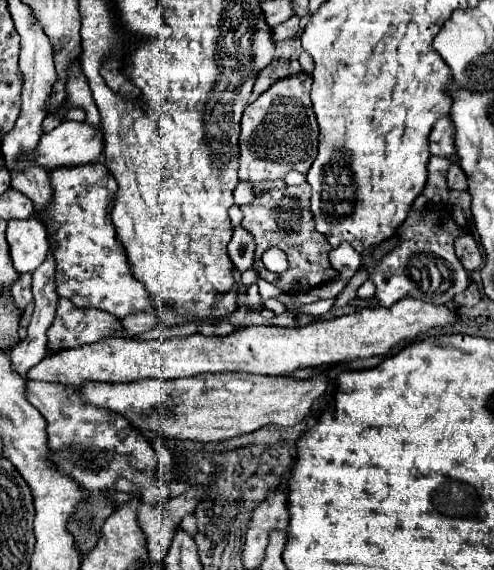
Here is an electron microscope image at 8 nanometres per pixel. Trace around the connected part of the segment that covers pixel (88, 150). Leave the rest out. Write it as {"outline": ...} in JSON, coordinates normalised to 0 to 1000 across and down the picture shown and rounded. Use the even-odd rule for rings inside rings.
{"outline":[[[136,211],[83,239],[67,284],[95,298],[111,291],[160,291],[192,284],[209,270],[209,260],[204,221]]]}

